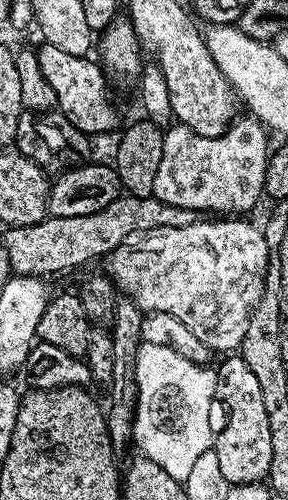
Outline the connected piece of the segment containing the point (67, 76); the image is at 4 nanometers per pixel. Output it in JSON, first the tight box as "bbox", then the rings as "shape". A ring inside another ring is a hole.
{"bbox":[35,43,117,134],"shape":[[[42,43],[40,47],[35,52],[37,65],[39,70],[43,70],[43,78],[47,78],[47,82],[51,82],[51,87],[55,89],[57,108],[69,119],[71,126],[86,134],[111,131],[117,124],[117,108],[109,97],[106,69],[89,56],[67,54],[47,43]]]}

